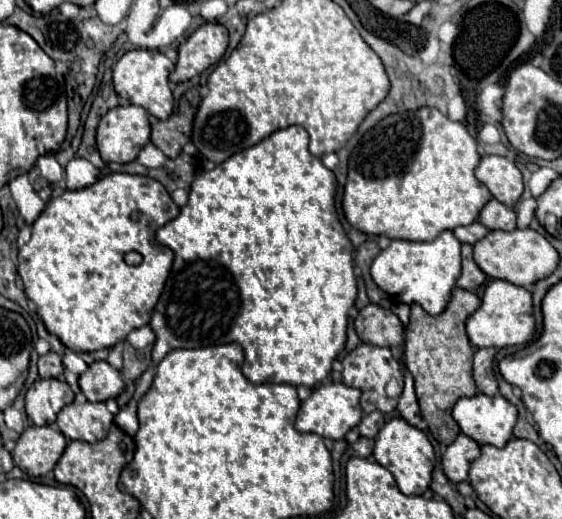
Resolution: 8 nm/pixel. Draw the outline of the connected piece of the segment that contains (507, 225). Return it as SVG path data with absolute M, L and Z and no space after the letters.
M489 199L489 203L479 213L479 223L487 229L501 229L501 231L515 231L515 211L499 203L497 199Z

